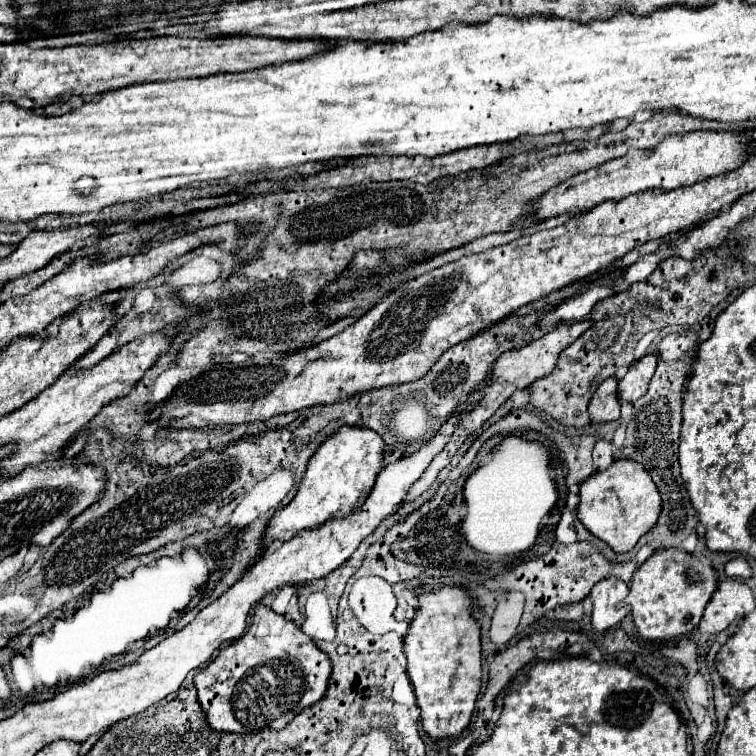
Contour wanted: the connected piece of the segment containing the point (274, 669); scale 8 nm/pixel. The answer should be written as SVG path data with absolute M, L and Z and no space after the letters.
M262 604L256 606L250 628L244 636L220 650L220 654L194 676L198 700L210 728L234 734L258 734L262 728L284 730L302 710L318 704L330 682L330 660L316 644L286 616L276 614Z

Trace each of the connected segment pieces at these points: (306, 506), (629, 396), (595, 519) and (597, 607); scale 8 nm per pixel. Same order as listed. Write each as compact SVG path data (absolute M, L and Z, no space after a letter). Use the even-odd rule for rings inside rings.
M342 426L308 460L306 472L302 476L302 482L298 484L292 502L278 508L276 514L270 518L262 534L258 556L264 556L264 552L268 552L276 536L280 542L286 542L302 530L312 530L316 526L326 524L326 520L330 518L350 516L358 506L366 502L366 496L374 486L376 474L382 468L382 458L384 458L384 440L374 430Z
M648 354L628 368L626 376L618 382L618 400L620 402L636 402L638 398L642 398L642 394L646 394L650 378L656 370L656 362L658 358L654 354Z
M616 460L608 470L596 472L580 484L580 506L576 510L578 520L614 552L630 552L658 522L660 510L662 500L658 496L658 488L654 488L654 482L642 464L634 460Z
M614 576L600 580L592 588L592 630L596 634L614 628L630 614L630 604L626 604L628 592L628 584Z

